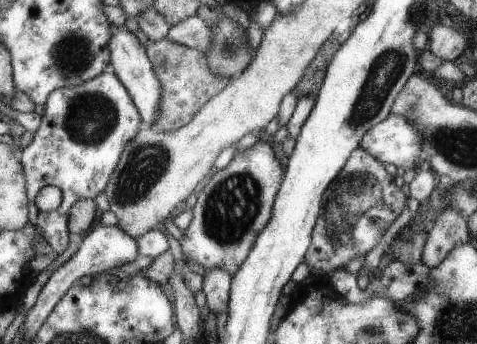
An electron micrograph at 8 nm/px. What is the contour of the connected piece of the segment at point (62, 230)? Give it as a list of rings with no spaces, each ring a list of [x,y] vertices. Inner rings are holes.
[[[104,71],[86,82],[68,88],[52,89],[42,105],[43,114],[34,120],[36,130],[33,137],[19,155],[29,203],[28,221],[40,230],[44,240],[57,254],[61,254],[67,247],[67,209],[71,209],[77,200],[93,200],[104,189],[110,177],[109,173],[114,171],[125,144],[136,135],[139,115],[127,92],[116,74]],[[46,185],[57,187],[61,191],[62,200],[54,210],[43,213],[35,207],[34,199],[37,192]]]

